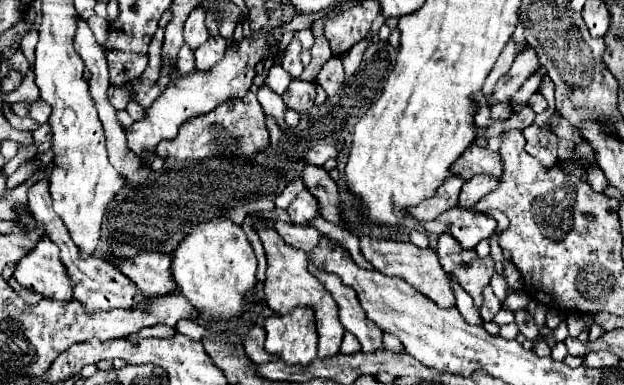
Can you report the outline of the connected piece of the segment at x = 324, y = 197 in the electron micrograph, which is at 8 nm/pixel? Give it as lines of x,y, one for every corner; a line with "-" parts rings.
311,164
303,166
301,180
305,182
307,190
315,196
321,216
325,220
329,220
329,222
341,224
339,222
339,210
337,210
337,206
339,206
339,190
337,190
335,180
323,168
311,166

